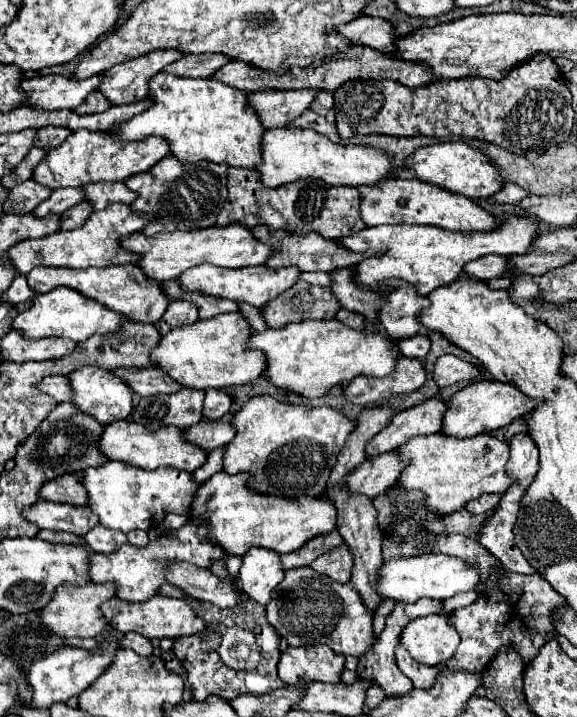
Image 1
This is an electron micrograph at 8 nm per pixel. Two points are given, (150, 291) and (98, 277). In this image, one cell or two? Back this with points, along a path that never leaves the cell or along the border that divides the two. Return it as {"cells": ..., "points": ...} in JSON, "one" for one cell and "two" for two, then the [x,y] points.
{"cells":"one","points":[[116,291]]}

